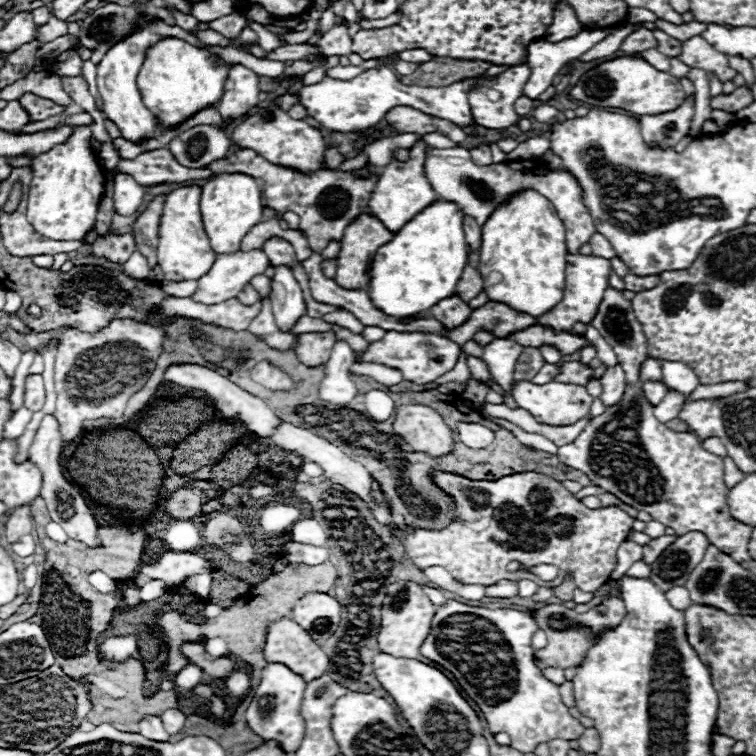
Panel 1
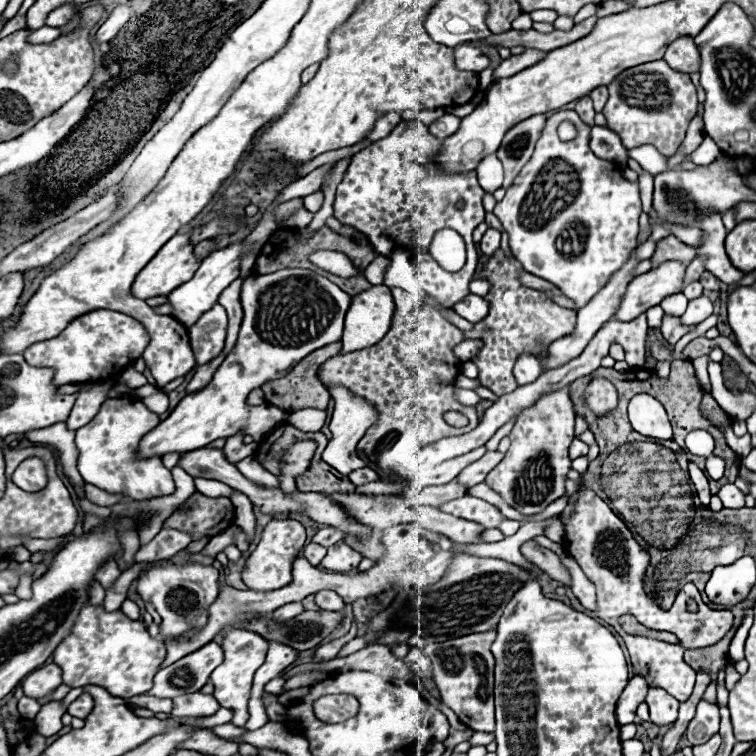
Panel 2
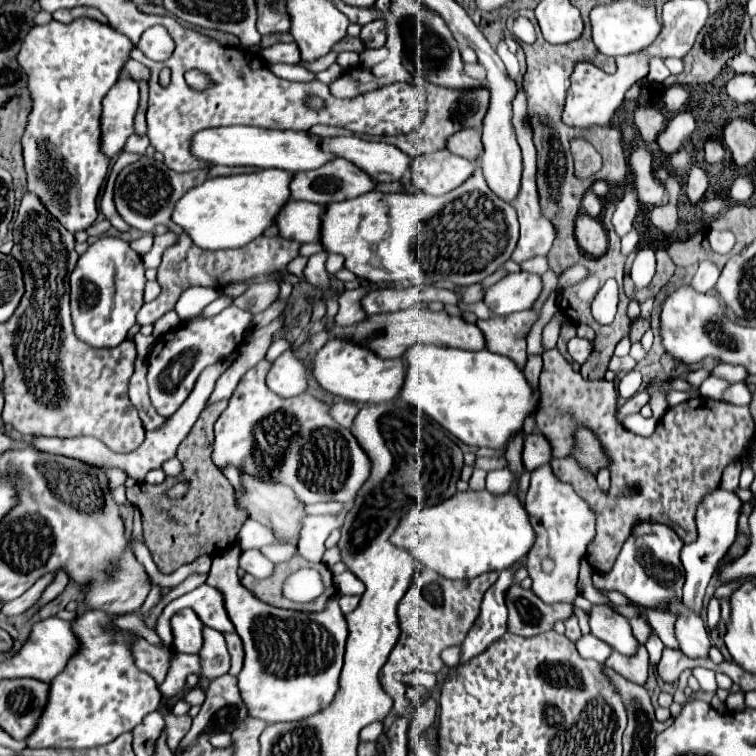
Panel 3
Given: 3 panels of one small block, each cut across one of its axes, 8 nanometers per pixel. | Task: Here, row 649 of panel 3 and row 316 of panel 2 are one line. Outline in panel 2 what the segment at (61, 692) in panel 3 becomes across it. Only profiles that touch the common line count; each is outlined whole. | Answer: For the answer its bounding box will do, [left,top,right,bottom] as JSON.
[24,310,150,384]

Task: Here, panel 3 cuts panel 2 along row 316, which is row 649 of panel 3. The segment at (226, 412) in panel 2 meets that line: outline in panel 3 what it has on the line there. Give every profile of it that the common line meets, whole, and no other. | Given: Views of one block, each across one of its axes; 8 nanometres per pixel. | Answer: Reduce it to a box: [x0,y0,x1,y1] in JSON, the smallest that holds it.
[208,548,348,724]

